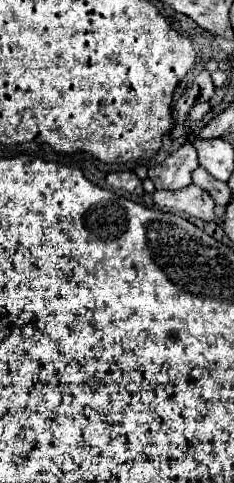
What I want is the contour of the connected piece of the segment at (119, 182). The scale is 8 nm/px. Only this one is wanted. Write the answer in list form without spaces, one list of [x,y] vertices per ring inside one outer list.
[[[123,170],[123,172],[113,172],[107,176],[107,184],[115,190],[127,190],[127,192],[135,192],[137,196],[143,196],[143,184],[141,180],[129,172],[129,170]]]

